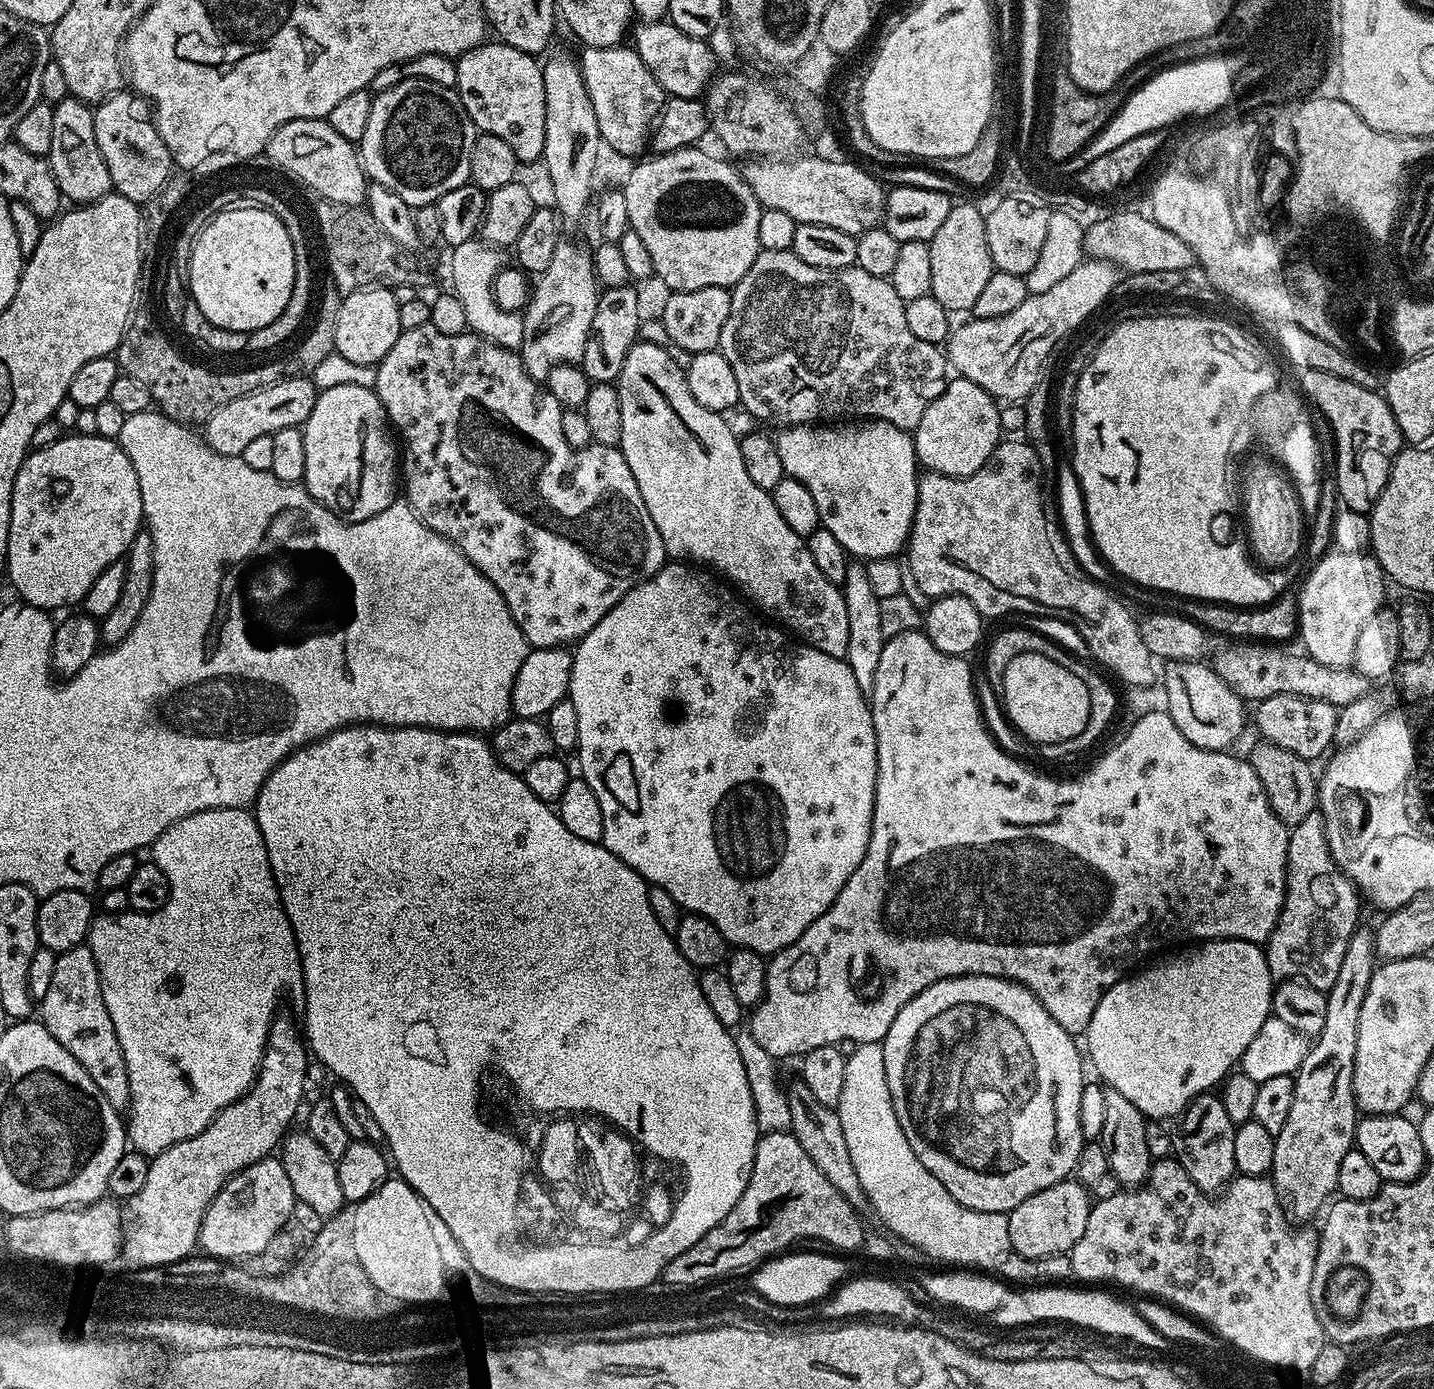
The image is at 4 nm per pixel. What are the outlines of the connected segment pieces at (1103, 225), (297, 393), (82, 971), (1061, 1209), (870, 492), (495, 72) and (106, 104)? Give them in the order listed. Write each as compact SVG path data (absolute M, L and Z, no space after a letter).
M1116 212L1106 220L1098 220L1094 224L1088 224L1084 233L1085 253L1093 260L1107 260L1110 264L1115 264L1117 269L1125 270L1129 273L1144 271L1174 271L1179 274L1186 273L1187 268L1196 268L1198 261L1194 250L1178 238L1178 234L1170 234L1158 222L1152 219L1151 215L1140 212Z
M307 375L278 380L276 383L269 384L267 387L259 388L254 392L246 393L242 397L234 398L228 405L222 406L203 425L202 435L210 447L218 454L243 457L246 446L250 446L250 442L254 442L263 436L273 437L277 432L281 432L287 428L300 428L303 426L314 410L317 397L318 389L316 381Z
M81 946L57 955L54 979L42 998L42 1004L42 1022L50 1034L54 1034L54 1038L58 1038L58 1042L62 1042L62 1046L82 1062L86 1074L94 1078L98 1090L106 1094L108 1101L118 1110L123 1109L123 1104L125 1107L132 1099L130 1074L110 1010L106 1008L102 978L91 948Z
M1069 1178L1026 1198L1026 1202L1007 1213L1012 1251L1026 1258L1046 1258L1071 1253L1082 1234L1086 1234L1086 1222L1090 1222L1094 1200L1090 1192L1088 1197L1088 1192L1089 1189L1079 1180Z
M885 420L848 422L843 426L784 426L775 433L776 449L785 473L801 480L818 502L822 526L842 542L849 557L864 562L896 558L905 551L916 518L920 476L916 446L907 431Z
M485 42L471 51L465 52L456 60L456 88L462 98L462 106L466 106L466 114L476 123L480 132L489 132L502 142L507 142L510 150L522 162L539 161L544 155L544 144L547 142L546 86L544 85L544 69L541 61L522 50L514 50L514 46L503 42Z
M132 90L116 92L109 100L103 100L94 108L94 136L98 138L98 150L102 150L102 158L106 158L113 189L128 200L140 201L145 196L158 194L174 172L172 155L156 128L153 116L154 112L148 101Z

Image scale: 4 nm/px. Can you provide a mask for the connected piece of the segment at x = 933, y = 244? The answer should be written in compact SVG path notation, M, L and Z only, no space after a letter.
M953 203L950 214L946 216L946 222L934 238L927 241L930 250L930 293L950 314L956 312L967 313L978 302L979 296L986 284L990 282L993 274L992 251L986 238L985 213L979 212L972 204Z

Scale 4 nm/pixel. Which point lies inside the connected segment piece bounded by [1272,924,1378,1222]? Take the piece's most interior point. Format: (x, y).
(1321, 1130)

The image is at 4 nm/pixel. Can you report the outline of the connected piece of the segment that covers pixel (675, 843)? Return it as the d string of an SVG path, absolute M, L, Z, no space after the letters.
M684 562L665 563L664 567L655 576L642 581L637 588L627 592L618 602L618 606L610 609L606 614L606 618L602 622L598 622L598 626L588 632L583 640L575 645L572 657L572 677L570 678L567 699L572 700L574 710L578 710L579 775L590 786L590 790L594 790L594 794L598 794L598 802L602 806L602 818L604 819L602 843L604 847L616 855L618 860L623 862L625 868L633 868L639 876L643 876L648 881L649 885L666 890L666 894L670 894L670 898L674 898L674 902L678 902L685 913L701 916L710 922L714 922L714 926L718 926L722 938L726 938L729 945L736 948L749 948L752 952L758 952L761 956L768 958L775 953L781 952L784 948L789 948L813 922L818 918L822 918L822 914L828 912L830 905L836 901L840 891L846 886L848 880L856 873L860 863L864 860L864 855L870 846L872 838L872 819L876 809L876 765L879 762L876 730L872 721L872 709L866 699L866 693L859 688L858 680L851 672L851 666L848 664L847 659L839 660L822 650L813 648L811 644L805 644L799 639L793 638L783 627L769 622L763 615L753 611L731 587L721 583L711 571L696 568L687 568Z

